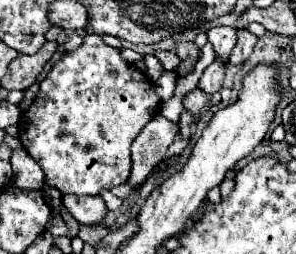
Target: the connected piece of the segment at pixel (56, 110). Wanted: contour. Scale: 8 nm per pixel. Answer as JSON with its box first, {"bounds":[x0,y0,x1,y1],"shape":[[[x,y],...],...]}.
{"bounds":[18,35,160,195],"shape":[[[84,35],[82,39],[84,39],[84,41],[82,41],[82,45],[80,45],[76,51],[66,53],[66,55],[52,67],[52,71],[48,73],[48,77],[40,83],[40,91],[38,91],[38,95],[34,97],[32,105],[30,105],[26,111],[22,111],[20,121],[18,121],[18,127],[20,127],[20,135],[18,135],[18,137],[20,137],[22,145],[24,145],[24,149],[26,149],[26,151],[32,155],[32,159],[42,167],[42,171],[44,171],[44,181],[46,181],[48,185],[56,187],[62,195],[68,195],[68,193],[70,193],[70,195],[98,195],[102,189],[112,189],[112,187],[116,187],[116,185],[122,185],[122,183],[128,179],[128,175],[130,175],[130,165],[132,165],[132,161],[130,161],[130,145],[132,145],[132,141],[140,135],[140,131],[144,129],[144,125],[156,115],[156,107],[160,109],[160,97],[158,97],[158,93],[156,93],[154,83],[150,81],[150,77],[148,77],[146,73],[136,71],[134,65],[128,63],[128,61],[124,61],[118,49],[108,47],[108,45],[102,41],[100,35]]]}

